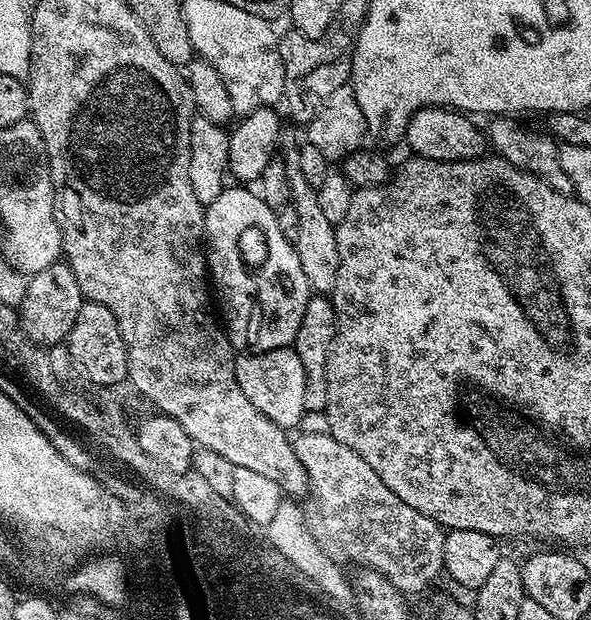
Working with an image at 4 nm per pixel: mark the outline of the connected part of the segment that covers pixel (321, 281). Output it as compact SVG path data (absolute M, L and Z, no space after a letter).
M289 133L282 134L279 151L284 158L289 178L289 198L299 215L299 237L295 242L299 265L303 265L303 273L314 292L332 292L339 273L337 228L334 223L327 221L323 209L319 209L316 190L311 185L307 185L307 180L299 169L299 139Z

